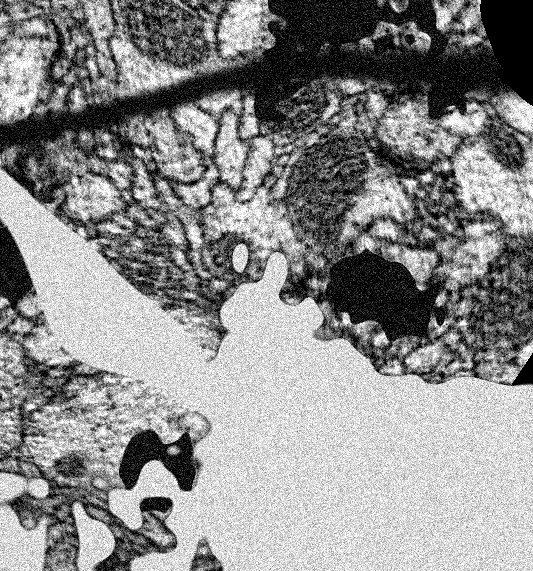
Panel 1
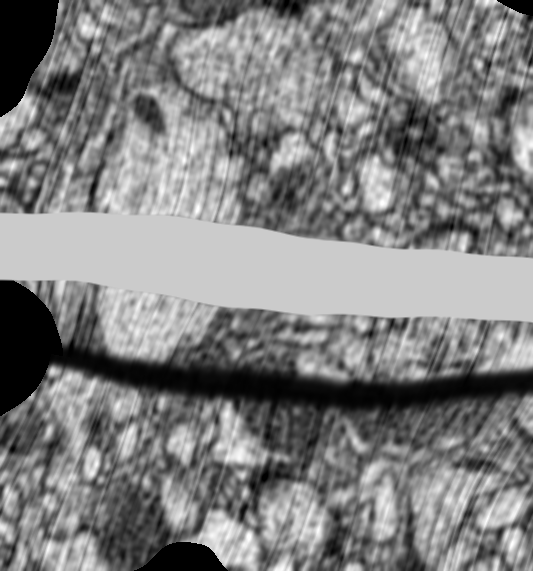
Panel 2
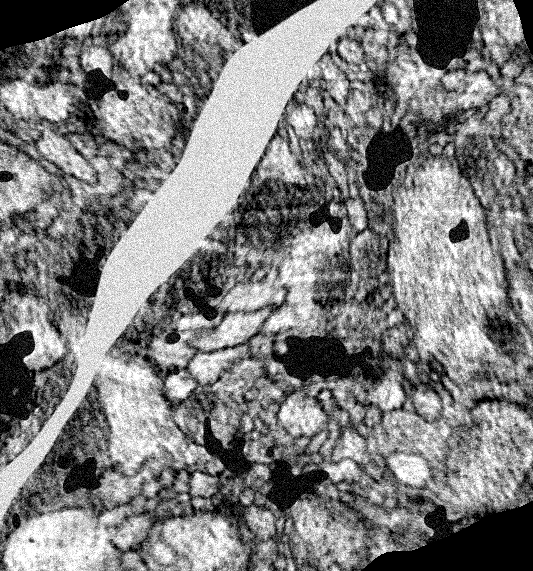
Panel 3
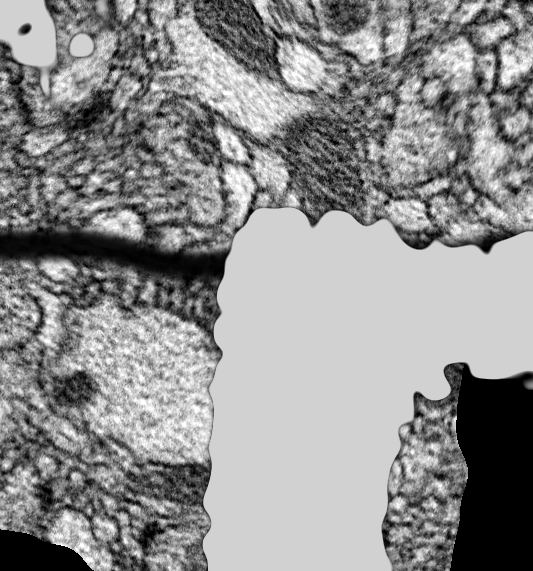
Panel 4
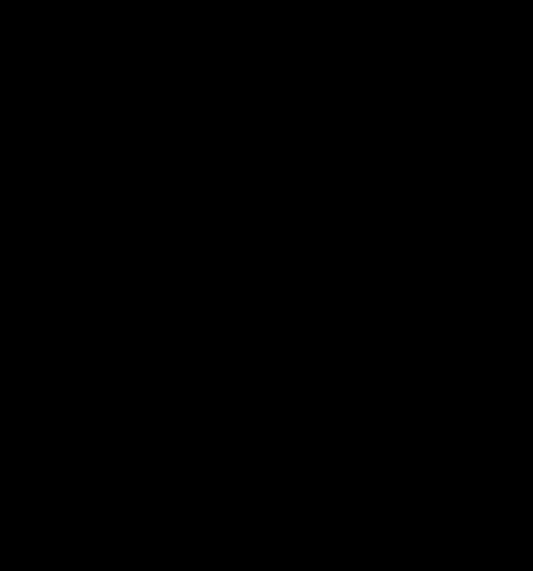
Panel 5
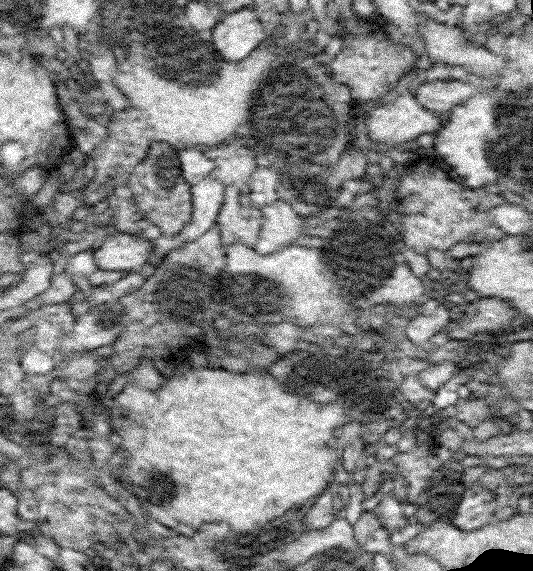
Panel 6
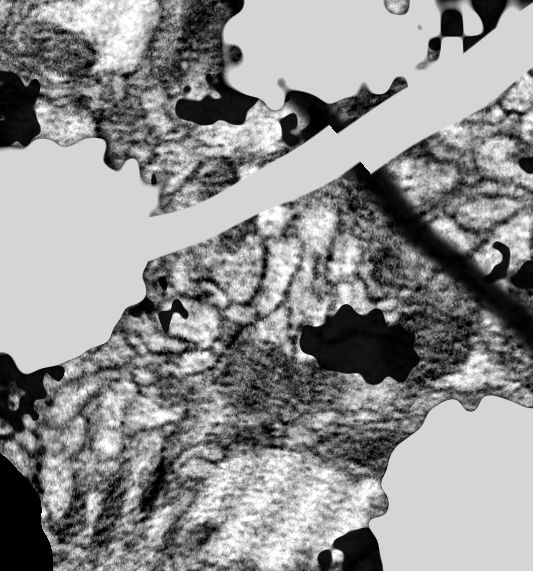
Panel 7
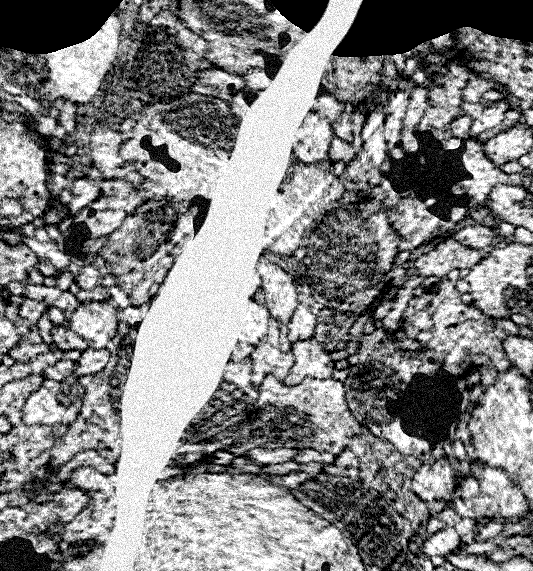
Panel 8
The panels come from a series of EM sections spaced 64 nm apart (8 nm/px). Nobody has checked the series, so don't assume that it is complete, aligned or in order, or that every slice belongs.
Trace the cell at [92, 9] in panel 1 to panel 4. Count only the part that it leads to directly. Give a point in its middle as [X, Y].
[163, 8]

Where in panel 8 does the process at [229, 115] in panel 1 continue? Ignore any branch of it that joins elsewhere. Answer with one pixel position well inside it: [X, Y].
[268, 359]

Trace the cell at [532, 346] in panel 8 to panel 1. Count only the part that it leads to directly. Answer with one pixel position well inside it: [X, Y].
[470, 118]

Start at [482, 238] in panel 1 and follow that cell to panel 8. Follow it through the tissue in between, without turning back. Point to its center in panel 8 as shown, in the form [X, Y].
[496, 494]

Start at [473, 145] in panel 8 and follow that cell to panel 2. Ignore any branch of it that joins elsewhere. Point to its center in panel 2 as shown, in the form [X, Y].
[508, 504]

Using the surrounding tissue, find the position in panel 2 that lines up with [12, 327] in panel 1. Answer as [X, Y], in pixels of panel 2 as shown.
[317, 119]

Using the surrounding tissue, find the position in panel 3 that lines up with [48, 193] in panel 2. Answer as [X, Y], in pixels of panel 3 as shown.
[515, 183]

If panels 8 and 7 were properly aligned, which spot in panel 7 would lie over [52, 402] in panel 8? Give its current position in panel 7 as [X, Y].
[151, 406]

